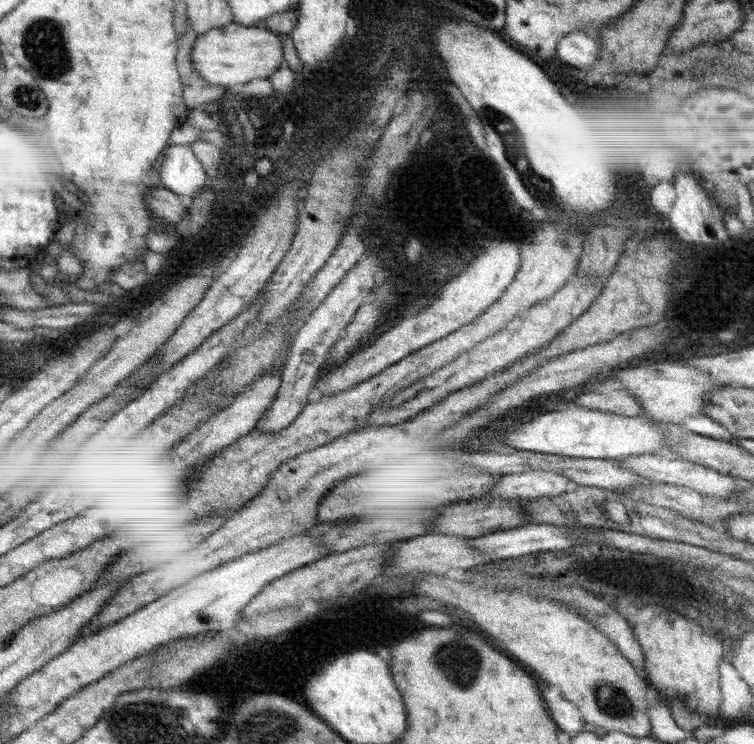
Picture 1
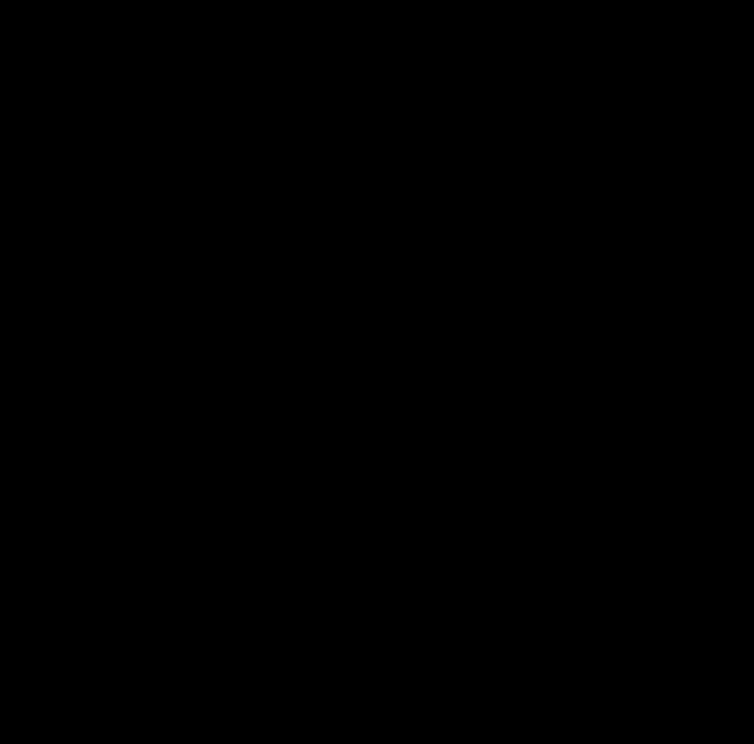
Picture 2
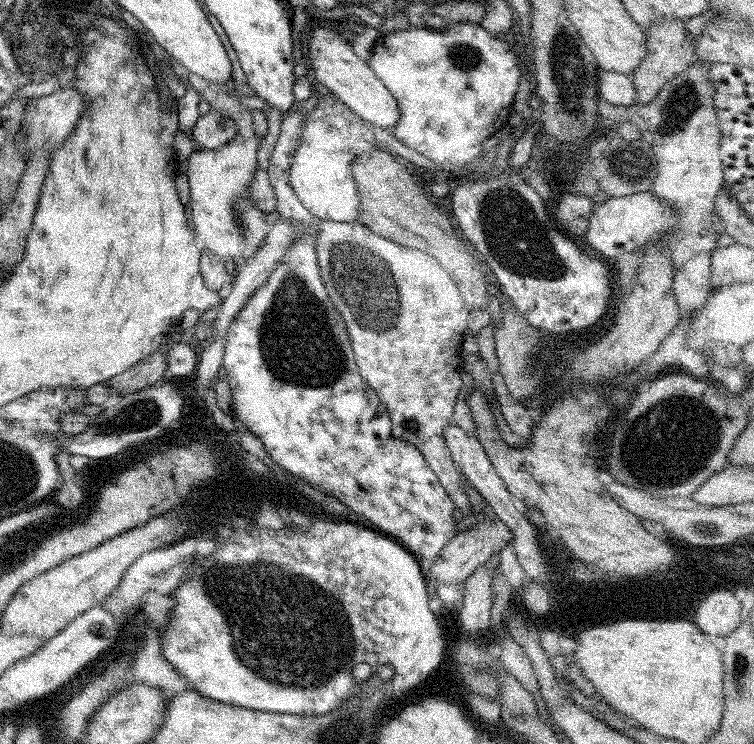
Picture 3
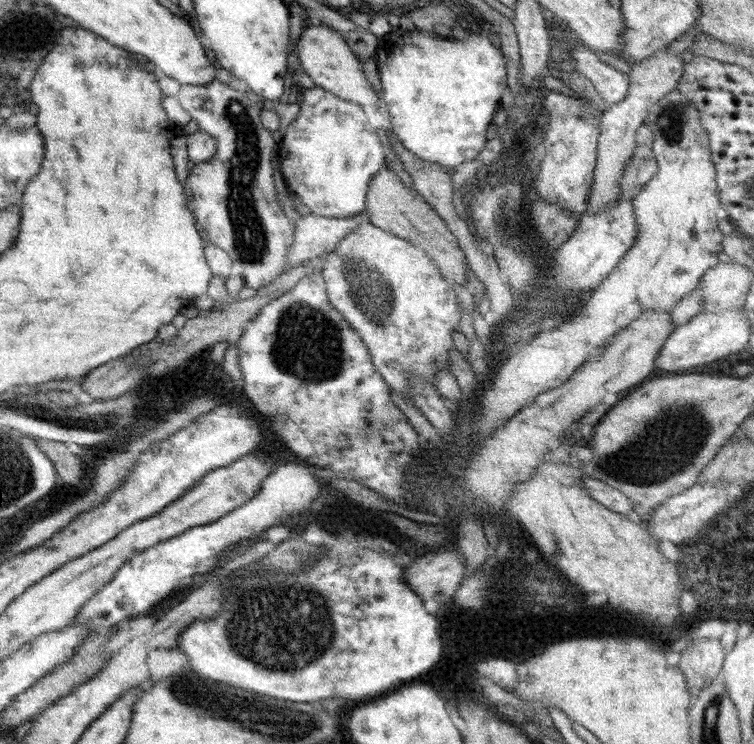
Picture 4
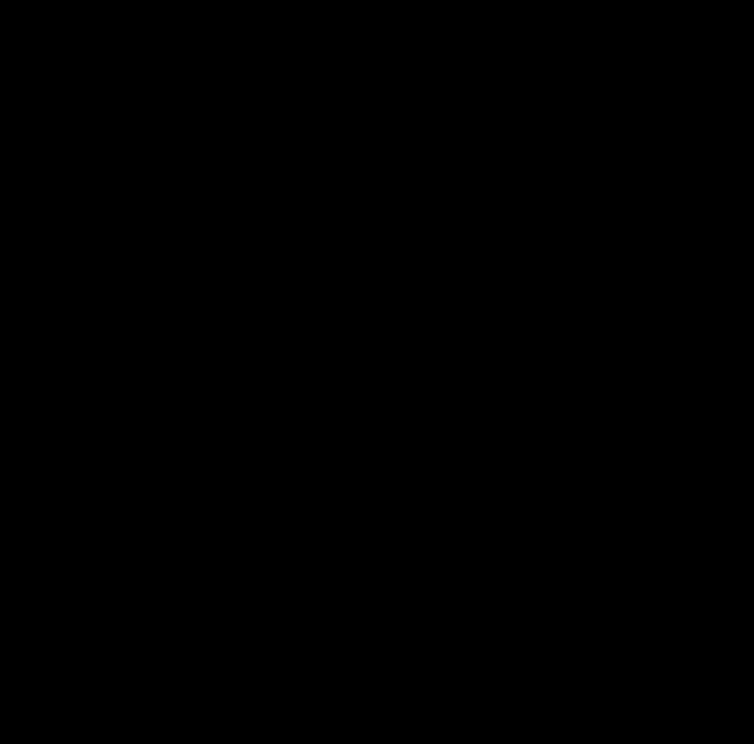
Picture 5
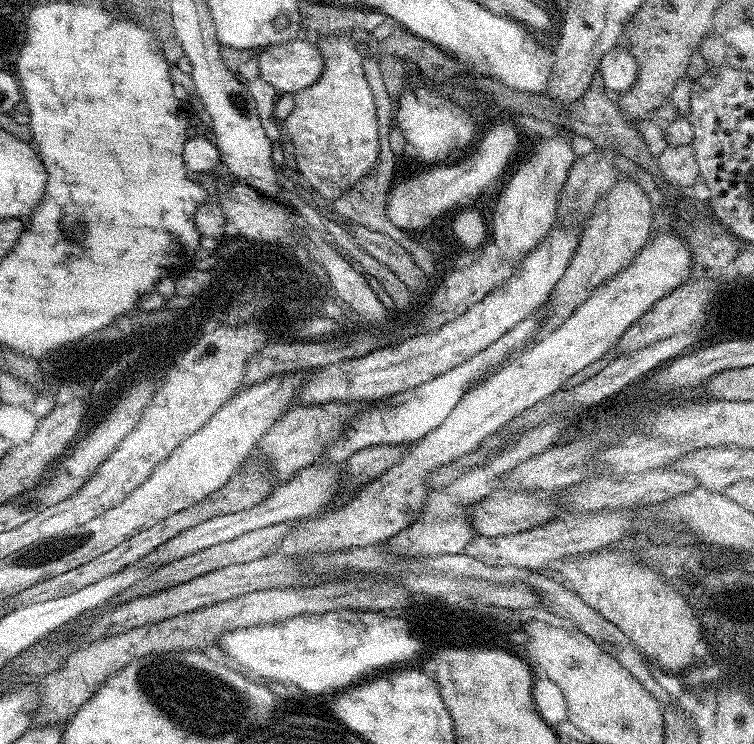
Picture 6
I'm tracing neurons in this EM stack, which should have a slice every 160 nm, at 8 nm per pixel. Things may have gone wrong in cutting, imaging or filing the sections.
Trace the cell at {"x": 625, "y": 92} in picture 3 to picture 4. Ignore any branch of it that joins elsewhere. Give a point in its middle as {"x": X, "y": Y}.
{"x": 614, "y": 86}

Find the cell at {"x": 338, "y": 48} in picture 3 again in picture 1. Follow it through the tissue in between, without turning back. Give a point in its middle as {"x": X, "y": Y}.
{"x": 231, "y": 55}

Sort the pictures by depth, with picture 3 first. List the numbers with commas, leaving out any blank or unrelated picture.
3, 4, 6, 1

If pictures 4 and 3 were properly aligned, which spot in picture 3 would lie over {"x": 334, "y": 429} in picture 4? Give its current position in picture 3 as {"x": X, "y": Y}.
{"x": 332, "y": 432}

